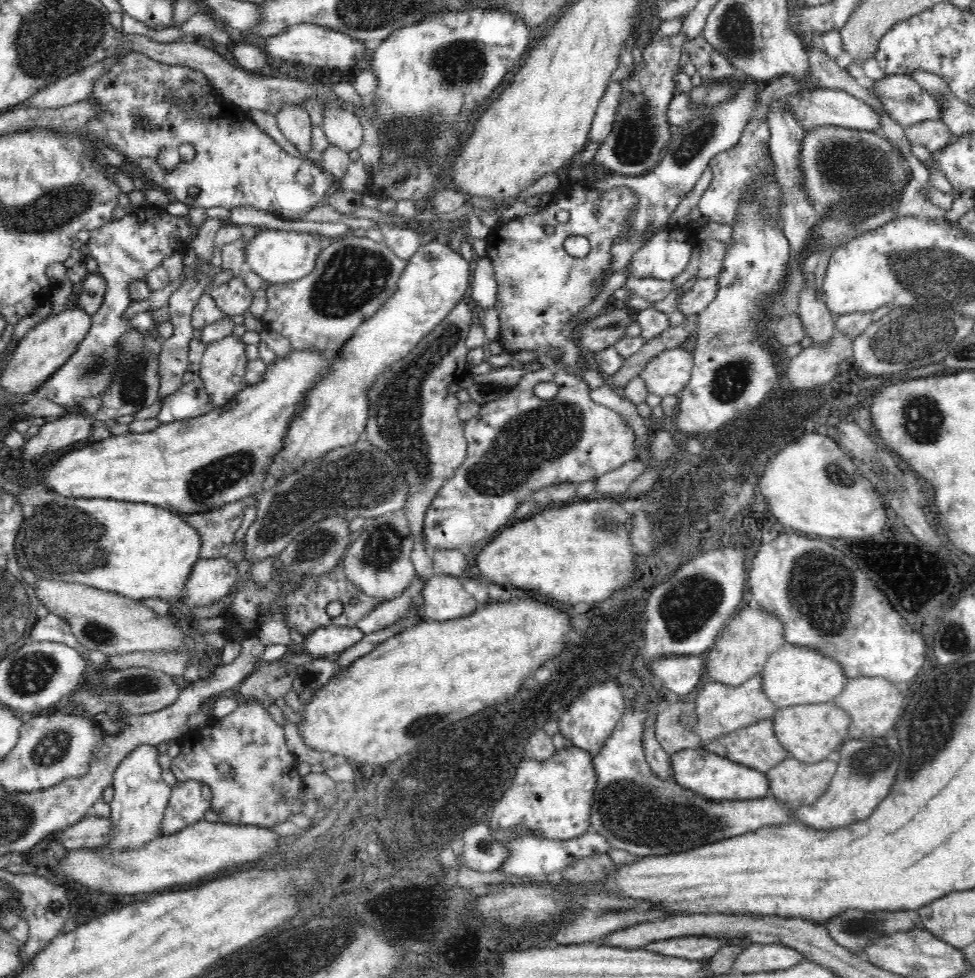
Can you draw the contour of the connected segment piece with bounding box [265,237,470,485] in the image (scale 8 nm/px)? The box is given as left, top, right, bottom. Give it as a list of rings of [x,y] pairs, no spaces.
[[[425,238],[416,254],[407,261],[396,292],[378,312],[365,320],[354,336],[333,356],[332,370],[307,393],[299,412],[293,417],[284,439],[283,450],[266,474],[267,485],[284,475],[318,462],[330,450],[352,446],[365,434],[368,422],[368,387],[393,362],[404,358],[443,318],[462,301],[470,286],[470,266],[460,254],[440,241]]]

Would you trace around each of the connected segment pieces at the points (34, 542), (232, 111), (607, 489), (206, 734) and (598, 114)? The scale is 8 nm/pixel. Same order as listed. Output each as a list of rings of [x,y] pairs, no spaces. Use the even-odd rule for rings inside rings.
[[[62,495],[54,496],[54,500],[50,500],[48,504],[34,507],[34,515],[32,518],[26,518],[26,520],[23,521],[21,530],[19,531],[17,540],[14,544],[18,564],[24,566],[24,568],[28,570],[32,570],[38,579],[85,584],[86,586],[110,591],[119,594],[120,596],[136,599],[138,601],[140,599],[152,598],[169,600],[173,605],[176,605],[183,595],[188,576],[192,574],[192,568],[195,562],[200,559],[201,546],[202,540],[198,535],[196,528],[193,528],[188,522],[185,522],[183,516],[168,509],[143,502],[126,502],[105,498],[66,498]]]
[[[130,52],[118,63],[114,64],[92,88],[92,97],[100,112],[96,118],[87,122],[87,132],[96,135],[106,146],[118,150],[127,156],[143,172],[143,176],[151,178],[155,187],[174,194],[176,200],[188,205],[202,208],[221,206],[232,209],[238,206],[252,206],[258,210],[269,212],[286,220],[300,220],[314,206],[325,202],[335,188],[334,181],[324,174],[318,164],[311,163],[308,158],[288,155],[280,144],[261,130],[252,120],[248,112],[244,112],[232,102],[226,102],[213,88],[207,76],[200,70],[188,66],[168,65],[150,59],[146,54]],[[174,99],[180,101],[202,100],[196,106],[179,108],[173,104]],[[180,144],[192,144],[196,150],[191,162],[181,161],[173,171],[160,167],[156,158],[162,148],[174,148]],[[196,187],[200,194],[196,198],[190,195],[190,188]]]
[[[640,458],[630,460],[622,468],[603,474],[596,479],[594,496],[613,496],[627,495],[628,486],[638,478],[646,468],[646,465]]]
[[[248,700],[238,704],[238,708],[224,718],[212,718],[197,729],[189,729],[180,738],[179,747],[179,754],[171,760],[171,771],[177,782],[195,780],[212,789],[211,809],[220,817],[220,823],[270,827],[290,821],[294,814],[302,814],[305,803],[298,796],[303,789],[303,779],[293,766],[298,760],[288,751],[283,727],[274,722],[266,706],[259,701]]]
[[[610,81],[596,109],[588,137],[588,144],[603,144],[613,129],[615,114],[622,96],[622,87],[618,81]]]

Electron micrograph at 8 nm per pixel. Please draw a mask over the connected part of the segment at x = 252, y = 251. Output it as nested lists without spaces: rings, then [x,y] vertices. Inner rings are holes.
[[[264,228],[246,243],[244,267],[270,283],[297,281],[314,270],[317,256],[323,248],[318,234]]]

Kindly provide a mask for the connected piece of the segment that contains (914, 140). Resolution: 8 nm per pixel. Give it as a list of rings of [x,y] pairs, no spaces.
[[[940,119],[923,120],[918,124],[913,124],[907,128],[905,135],[910,144],[922,145],[934,153],[936,150],[942,150],[950,142],[953,134],[946,123]]]

